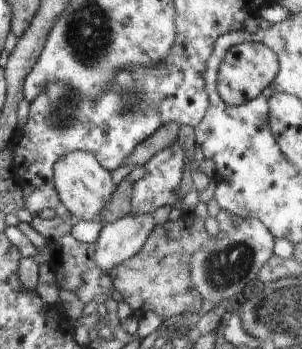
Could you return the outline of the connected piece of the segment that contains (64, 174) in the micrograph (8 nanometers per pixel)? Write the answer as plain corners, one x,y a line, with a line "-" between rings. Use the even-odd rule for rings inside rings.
74,151
60,157
53,166
53,180
59,199
78,220
100,221
101,211
111,201
116,185
112,182
110,172
98,159
88,151

